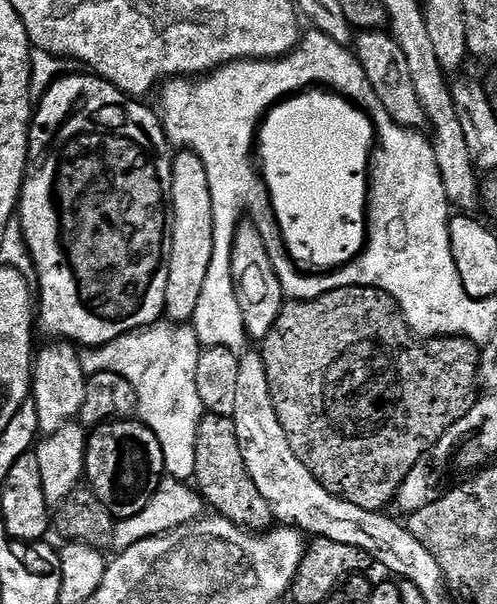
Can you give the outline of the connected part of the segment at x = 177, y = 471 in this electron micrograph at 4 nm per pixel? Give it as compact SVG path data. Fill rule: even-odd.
M158 320L152 326L142 330L133 330L129 334L111 340L105 346L84 347L78 351L83 372L88 378L101 372L118 373L135 388L138 397L136 413L140 421L152 428L159 444L163 448L165 473L178 482L189 482L195 472L195 444L201 420L207 411L203 400L199 400L199 384L195 384L195 368L199 368L199 356L203 347L192 325L174 324L168 320Z

